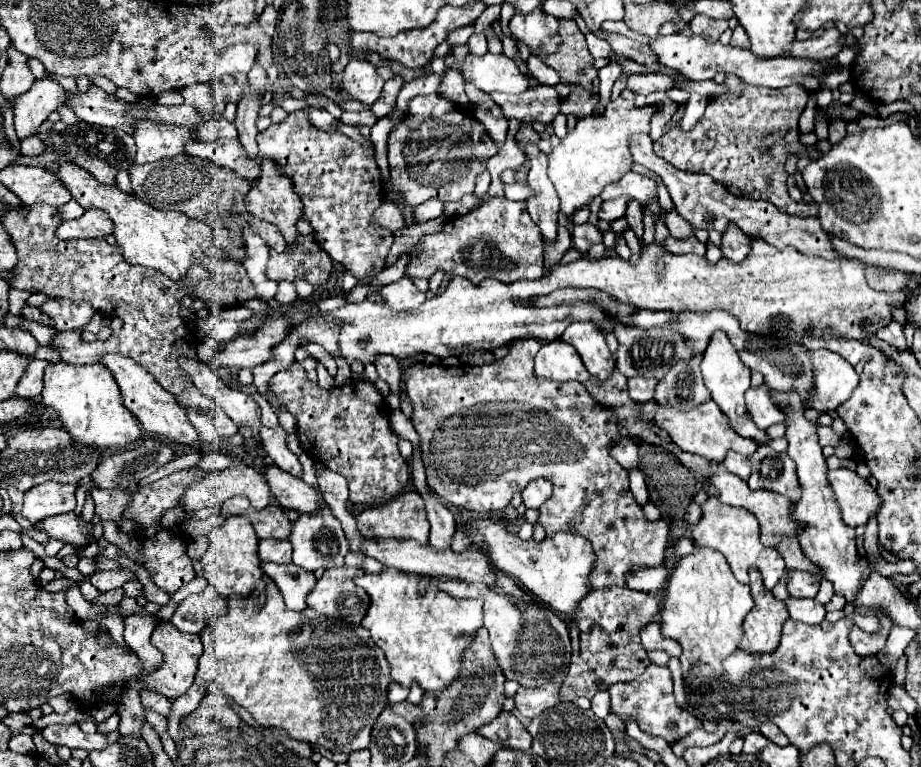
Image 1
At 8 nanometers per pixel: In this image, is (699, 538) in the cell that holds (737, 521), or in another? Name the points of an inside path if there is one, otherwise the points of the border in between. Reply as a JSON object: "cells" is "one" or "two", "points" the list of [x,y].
{"cells":"one","points":[[717,527]]}

